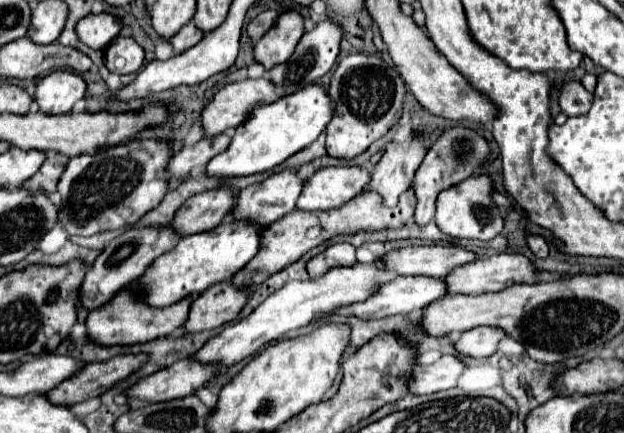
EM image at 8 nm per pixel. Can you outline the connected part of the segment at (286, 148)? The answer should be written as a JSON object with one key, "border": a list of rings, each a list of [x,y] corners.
{"border":[[[309,85],[309,89],[301,89],[289,97],[281,97],[271,105],[257,107],[241,125],[235,127],[229,147],[207,163],[205,175],[215,179],[233,179],[269,171],[283,163],[287,157],[311,145],[325,129],[331,115],[333,101],[329,101],[327,89],[323,89],[321,85]]]}

